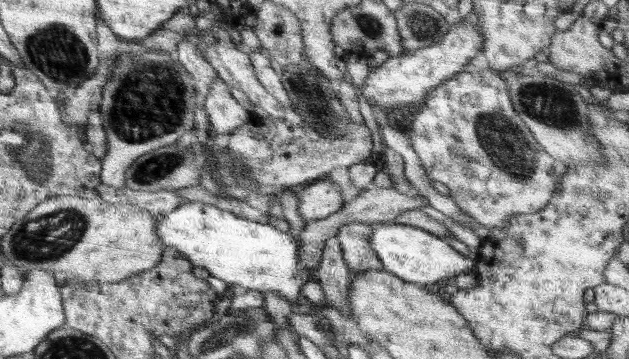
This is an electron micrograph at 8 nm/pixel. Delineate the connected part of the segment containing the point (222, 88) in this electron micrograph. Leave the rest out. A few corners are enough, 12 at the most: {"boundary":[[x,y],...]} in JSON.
{"boundary":[[220,79],[209,84],[204,110],[218,134],[246,124],[251,111]]}

